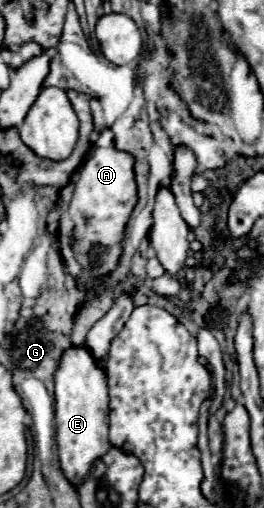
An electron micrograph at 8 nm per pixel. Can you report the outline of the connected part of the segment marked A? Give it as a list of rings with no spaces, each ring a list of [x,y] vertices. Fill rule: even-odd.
[[[98,147],[86,161],[76,181],[72,201],[70,201],[70,217],[74,221],[74,259],[80,263],[82,273],[76,277],[76,287],[90,293],[98,283],[104,283],[106,277],[118,267],[118,259],[122,253],[124,227],[130,219],[130,213],[136,205],[136,181],[134,181],[134,159],[120,149],[114,147]],[[94,245],[102,245],[110,249],[104,257],[102,265],[94,265],[90,257],[90,249]]]

